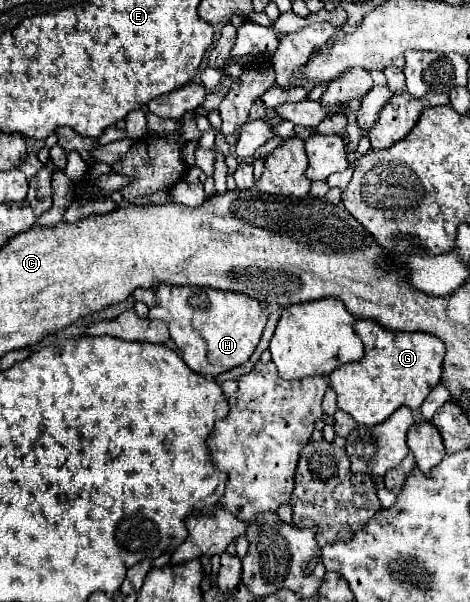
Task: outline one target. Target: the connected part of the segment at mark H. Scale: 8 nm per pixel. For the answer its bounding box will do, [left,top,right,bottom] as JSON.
[149,283,269,377]

